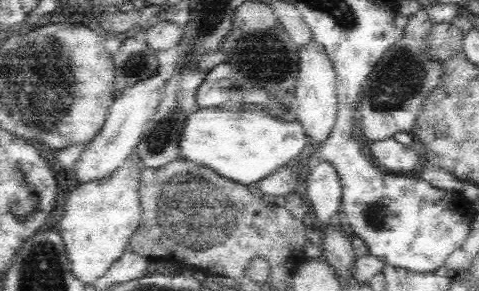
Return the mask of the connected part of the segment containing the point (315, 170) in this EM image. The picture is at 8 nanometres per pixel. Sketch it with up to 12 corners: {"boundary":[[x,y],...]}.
{"boundary":[[329,162],[312,164],[304,197],[322,228],[341,211],[342,184]]}

